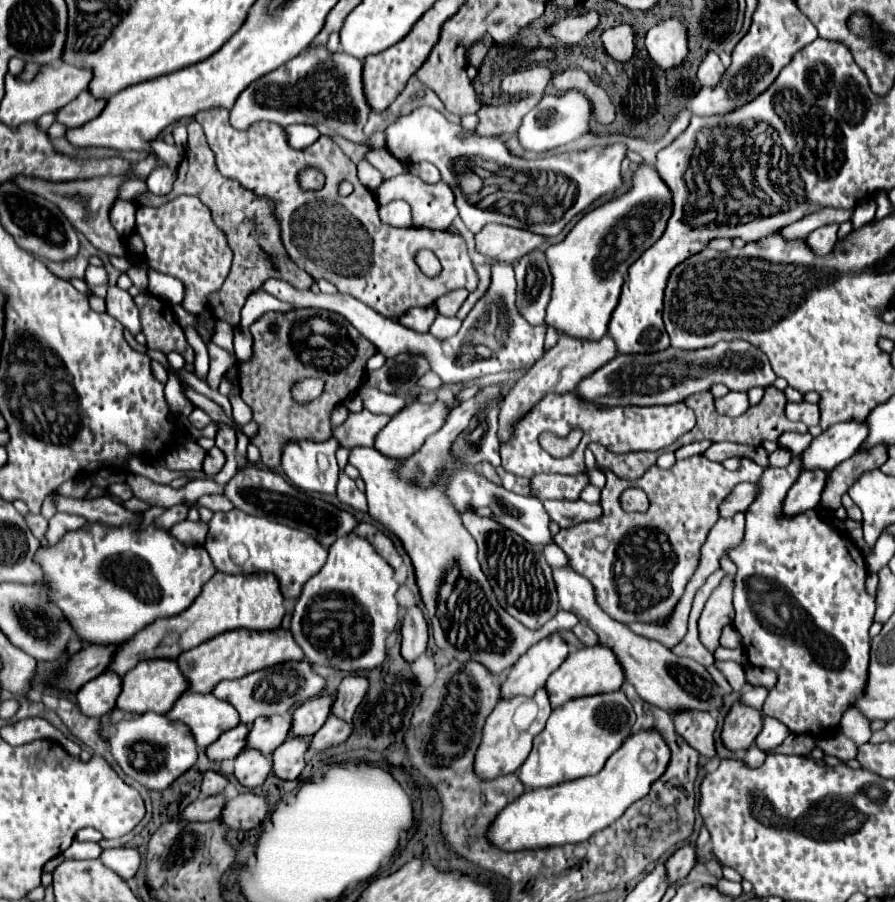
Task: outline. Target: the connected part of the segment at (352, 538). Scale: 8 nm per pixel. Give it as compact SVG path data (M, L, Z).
M354 533L340 537L328 551L328 561L324 567L310 577L304 585L302 595L296 601L290 619L290 631L294 641L304 651L304 657L316 665L328 665L340 671L370 671L376 669L386 657L386 637L394 631L398 623L398 603L396 603L398 583L394 581L392 567L374 551L374 547Z

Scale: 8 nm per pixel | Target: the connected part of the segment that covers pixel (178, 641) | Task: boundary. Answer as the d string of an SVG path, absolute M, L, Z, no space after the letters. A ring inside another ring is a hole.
M216 571L214 577L202 587L202 593L194 599L194 603L174 617L156 619L132 639L120 643L120 653L112 657L112 665L108 671L116 671L116 675L124 677L128 669L132 669L140 661L148 659L176 659L180 653L212 639L230 629L250 629L250 631L274 631L280 627L286 609L284 597L280 589L276 589L276 577L270 573L256 575L226 575Z

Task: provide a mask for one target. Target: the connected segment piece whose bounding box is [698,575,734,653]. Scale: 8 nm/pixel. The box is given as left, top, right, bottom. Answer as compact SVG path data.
M726 575L722 579L722 583L710 595L710 599L708 599L708 603L706 603L706 607L700 615L700 621L698 621L700 641L710 653L714 653L720 647L720 643L718 643L718 637L720 637L718 625L732 623L732 617L734 617L732 589L734 589L734 577Z

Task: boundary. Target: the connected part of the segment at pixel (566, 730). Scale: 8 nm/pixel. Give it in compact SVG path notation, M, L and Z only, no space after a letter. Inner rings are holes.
M622 691L572 699L552 711L544 731L534 739L528 759L518 769L518 779L526 791L532 791L596 775L606 759L630 737L634 721L634 709Z

